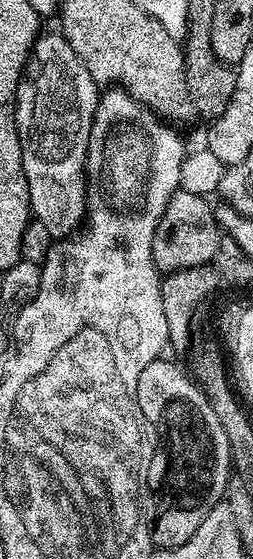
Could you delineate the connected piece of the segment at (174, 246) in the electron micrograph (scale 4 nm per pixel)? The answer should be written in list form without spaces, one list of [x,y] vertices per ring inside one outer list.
[[[181,188],[168,200],[152,236],[152,260],[159,271],[169,272],[213,263],[220,231],[211,203],[206,202],[209,201],[203,195]]]

